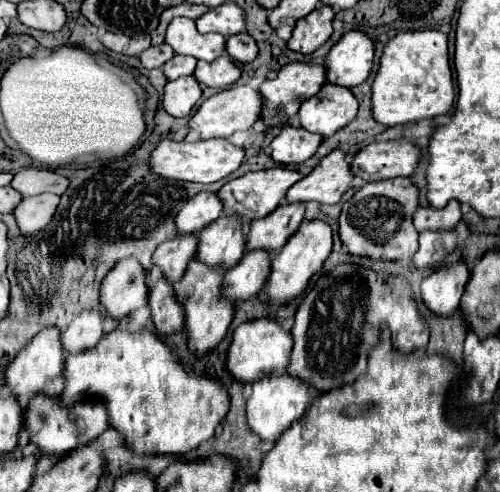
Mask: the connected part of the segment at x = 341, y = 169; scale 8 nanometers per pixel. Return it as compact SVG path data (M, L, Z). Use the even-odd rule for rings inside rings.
M338 148L330 152L310 174L306 174L286 192L286 202L318 202L320 206L336 204L352 182L350 166L344 156L346 152Z

